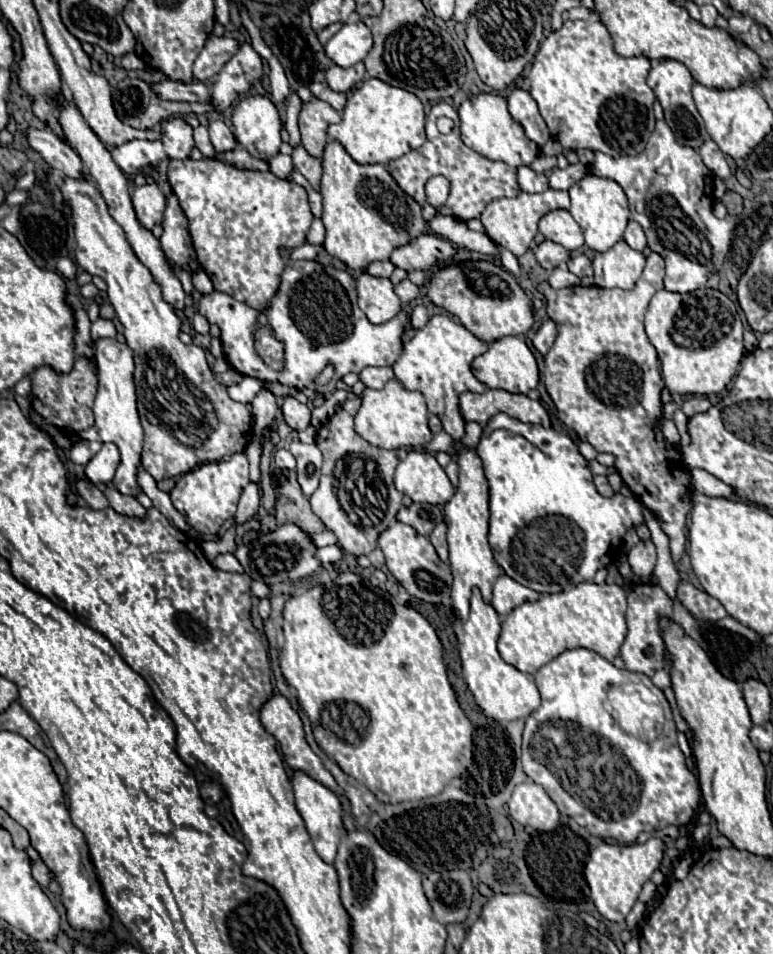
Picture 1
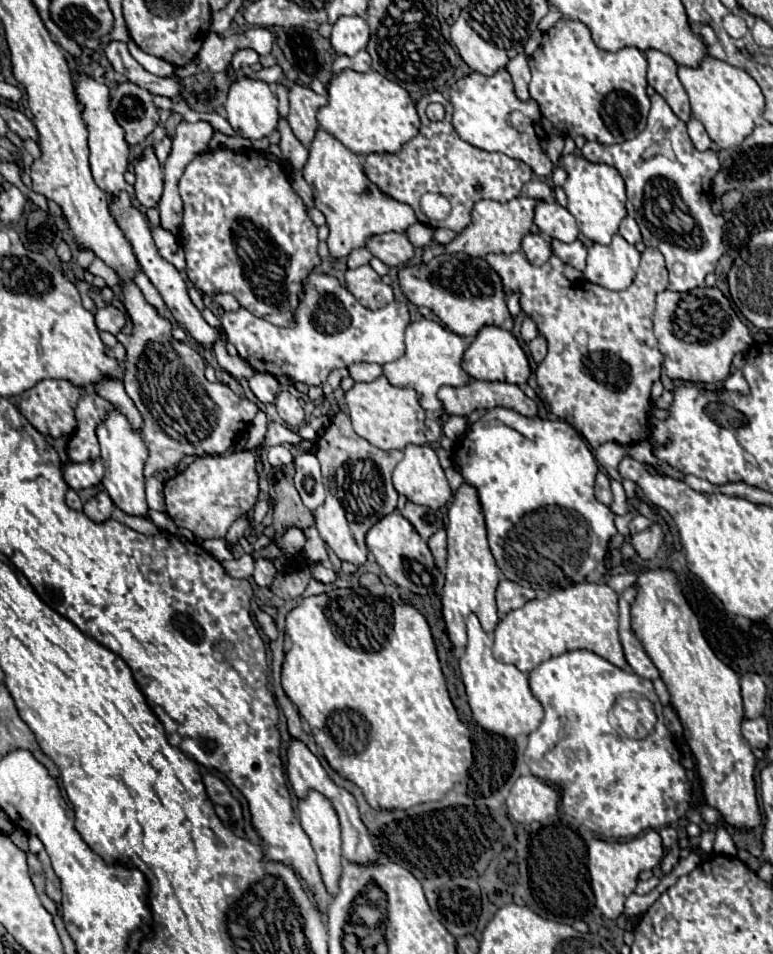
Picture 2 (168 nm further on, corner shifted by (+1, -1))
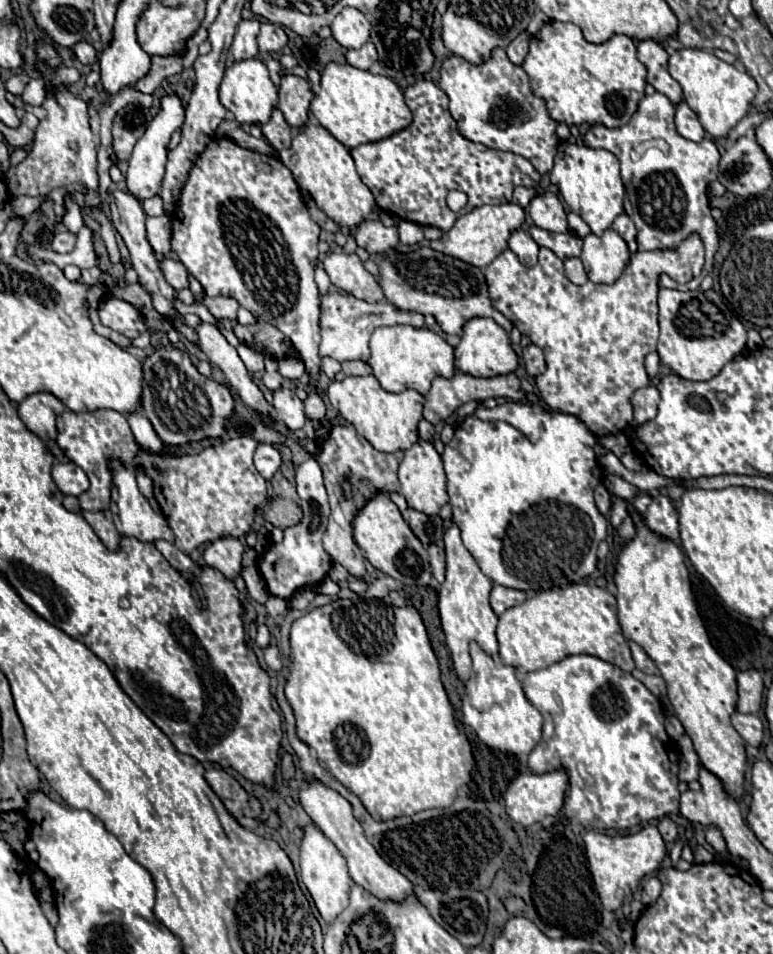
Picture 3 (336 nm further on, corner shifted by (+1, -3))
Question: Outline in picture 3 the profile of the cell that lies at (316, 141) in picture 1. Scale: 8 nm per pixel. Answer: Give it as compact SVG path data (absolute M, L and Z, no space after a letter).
M283 75L279 87L279 109L285 115L285 121L299 129L309 119L309 105L313 99L311 85L295 75Z

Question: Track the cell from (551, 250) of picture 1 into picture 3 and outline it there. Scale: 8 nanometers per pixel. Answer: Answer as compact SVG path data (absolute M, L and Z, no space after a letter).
M521 229L511 233L509 239L509 249L513 253L517 253L519 261L523 265L535 265L537 263L537 253L539 253L539 245L533 241L533 237Z

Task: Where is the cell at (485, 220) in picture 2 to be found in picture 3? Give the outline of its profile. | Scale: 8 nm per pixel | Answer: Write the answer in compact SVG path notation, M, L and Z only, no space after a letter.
M503 203L503 205L483 205L477 207L465 215L461 215L453 229L443 233L443 237L439 241L431 241L431 249L457 257L469 265L475 265L479 269L485 269L485 265L489 265L489 261L493 261L493 257L497 257L497 253L503 253L509 247L509 237L515 229L519 229L525 221L525 209L521 205L515 203Z

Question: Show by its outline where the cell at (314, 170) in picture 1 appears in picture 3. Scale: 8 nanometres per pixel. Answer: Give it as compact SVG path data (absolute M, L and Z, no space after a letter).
M273 109L271 119L265 125L261 125L261 131L277 151L279 149L289 149L289 145L293 141L293 131L287 125L287 121L285 121L285 117L279 109Z

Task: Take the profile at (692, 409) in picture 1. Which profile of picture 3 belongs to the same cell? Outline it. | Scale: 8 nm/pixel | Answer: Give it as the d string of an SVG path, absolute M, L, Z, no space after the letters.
M649 385L649 387L645 387L645 389L635 391L635 395L633 395L633 399L631 399L633 409L635 409L633 425L643 425L643 423L655 419L659 401L661 401L661 395L659 395L659 389L657 389L655 385Z

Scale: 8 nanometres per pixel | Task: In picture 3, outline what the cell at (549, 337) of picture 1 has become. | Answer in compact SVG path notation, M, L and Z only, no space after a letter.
M529 345L523 349L523 359L525 359L525 369L531 377L537 377L539 373L545 371L545 359L543 359L543 351L537 345Z

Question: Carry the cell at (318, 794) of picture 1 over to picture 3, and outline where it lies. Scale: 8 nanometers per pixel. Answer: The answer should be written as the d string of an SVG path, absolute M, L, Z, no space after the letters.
M313 823L307 825L303 831L301 877L303 877L303 883L313 897L319 913L321 913L321 917L327 923L331 923L349 905L349 887L353 885L353 879L347 873L345 857L341 855L337 845L333 845L333 841L329 841L325 837L325 833L321 833L321 829L317 829L317 825L313 825Z

